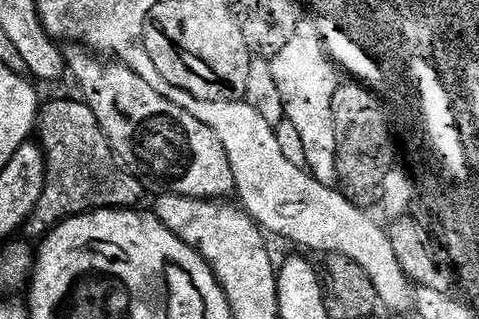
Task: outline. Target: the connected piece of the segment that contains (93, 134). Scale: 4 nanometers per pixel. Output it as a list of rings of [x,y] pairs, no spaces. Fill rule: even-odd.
[[[57,98],[54,102],[49,102],[40,107],[39,110],[39,134],[41,130],[41,138],[39,137],[39,145],[45,151],[45,191],[39,200],[37,207],[33,209],[33,214],[30,215],[28,222],[25,223],[24,233],[29,233],[28,237],[33,240],[40,239],[42,236],[49,233],[54,226],[59,222],[64,222],[67,218],[74,218],[76,214],[83,214],[91,210],[104,210],[106,208],[133,208],[138,205],[137,201],[141,198],[141,186],[143,187],[142,179],[134,176],[122,163],[119,161],[117,154],[111,148],[111,144],[107,140],[107,136],[103,132],[103,128],[99,128],[99,120],[95,120],[95,112],[91,112],[91,108],[80,98]]]

